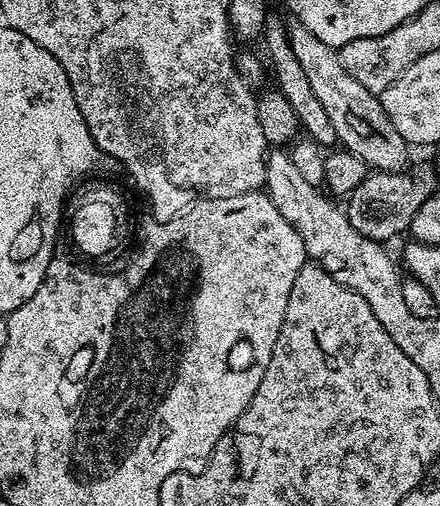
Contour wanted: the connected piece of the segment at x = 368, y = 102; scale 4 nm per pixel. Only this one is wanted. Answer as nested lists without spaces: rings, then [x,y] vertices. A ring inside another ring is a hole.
[[[295,23],[290,26],[289,38],[293,54],[301,65],[301,70],[305,71],[313,94],[317,95],[318,102],[329,115],[338,144],[346,152],[365,162],[372,170],[380,173],[400,172],[406,166],[403,164],[407,161],[409,146],[383,110],[382,100],[365,87],[361,87],[361,83],[357,83],[357,79],[353,79],[349,71],[345,71],[339,61],[338,52],[332,46],[321,43],[321,39],[313,35],[313,31]]]

